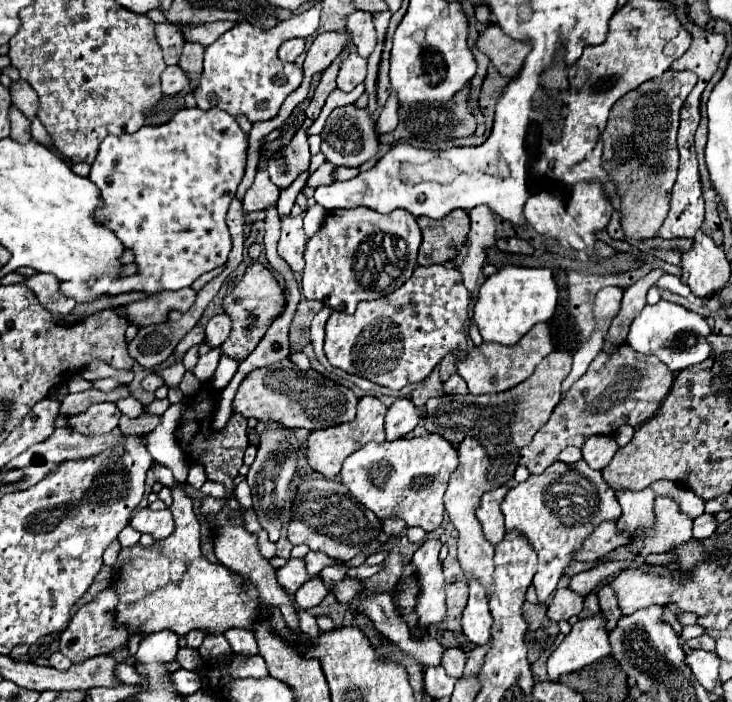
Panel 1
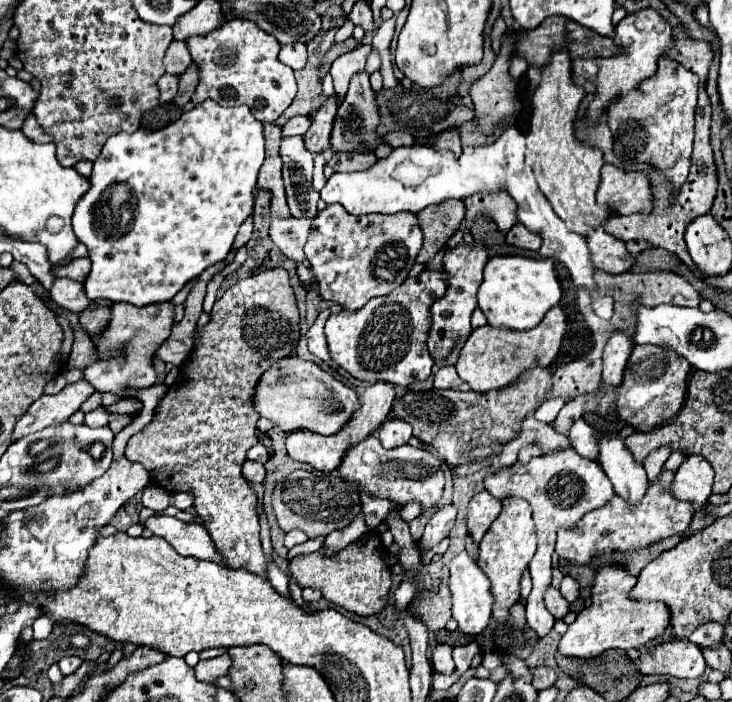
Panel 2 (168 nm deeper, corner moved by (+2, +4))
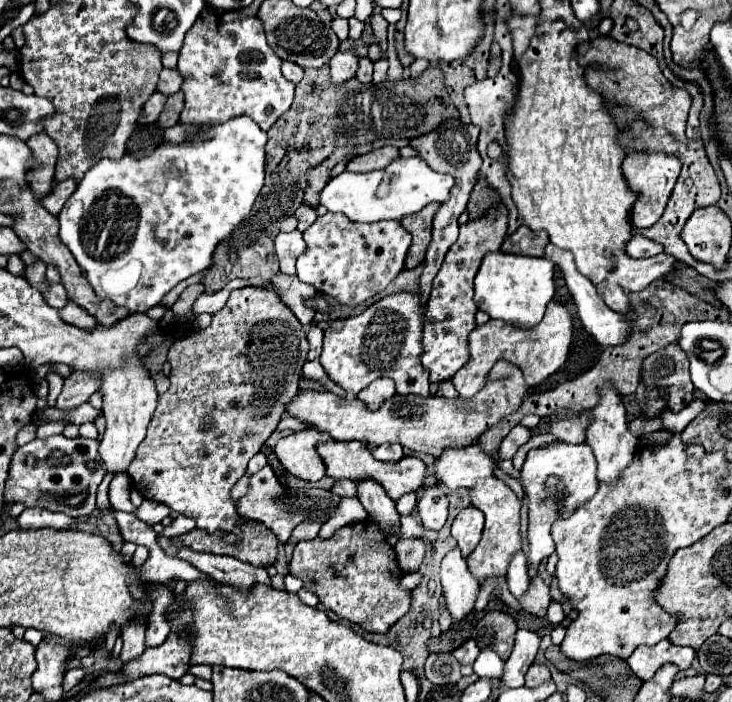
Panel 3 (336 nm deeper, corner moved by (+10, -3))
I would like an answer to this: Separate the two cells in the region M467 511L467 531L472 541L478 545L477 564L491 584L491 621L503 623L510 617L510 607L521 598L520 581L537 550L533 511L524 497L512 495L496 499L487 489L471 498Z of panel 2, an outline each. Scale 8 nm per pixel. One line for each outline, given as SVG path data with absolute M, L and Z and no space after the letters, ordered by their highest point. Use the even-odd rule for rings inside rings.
M485 489L471 498L467 511L468 534L476 545L480 545L480 541L490 529L490 525L501 512L501 502Z
M514 495L501 498L499 502L501 512L480 541L477 552L477 564L491 584L493 623L503 623L510 617L510 607L521 598L520 581L523 573L537 550L537 532L530 504L524 497Z

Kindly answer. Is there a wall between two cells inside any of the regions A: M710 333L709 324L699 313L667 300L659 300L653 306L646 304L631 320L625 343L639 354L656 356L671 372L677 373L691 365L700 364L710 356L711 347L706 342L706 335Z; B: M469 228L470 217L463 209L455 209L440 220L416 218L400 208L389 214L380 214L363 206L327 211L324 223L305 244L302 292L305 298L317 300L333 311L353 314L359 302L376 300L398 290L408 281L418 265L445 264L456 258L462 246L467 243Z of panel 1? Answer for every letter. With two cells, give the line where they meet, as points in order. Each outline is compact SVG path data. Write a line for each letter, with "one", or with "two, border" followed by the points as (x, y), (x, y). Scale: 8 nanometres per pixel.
A: one
B: two, border (417, 218), (416, 222), (421, 236), (416, 255), (416, 261), (419, 264)

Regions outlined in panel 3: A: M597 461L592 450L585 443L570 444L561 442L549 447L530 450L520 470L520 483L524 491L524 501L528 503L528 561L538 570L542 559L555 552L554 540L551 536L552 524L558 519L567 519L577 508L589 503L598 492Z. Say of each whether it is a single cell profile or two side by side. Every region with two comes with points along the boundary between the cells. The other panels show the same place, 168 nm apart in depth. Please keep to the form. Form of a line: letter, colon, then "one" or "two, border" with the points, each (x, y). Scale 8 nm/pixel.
A: one

